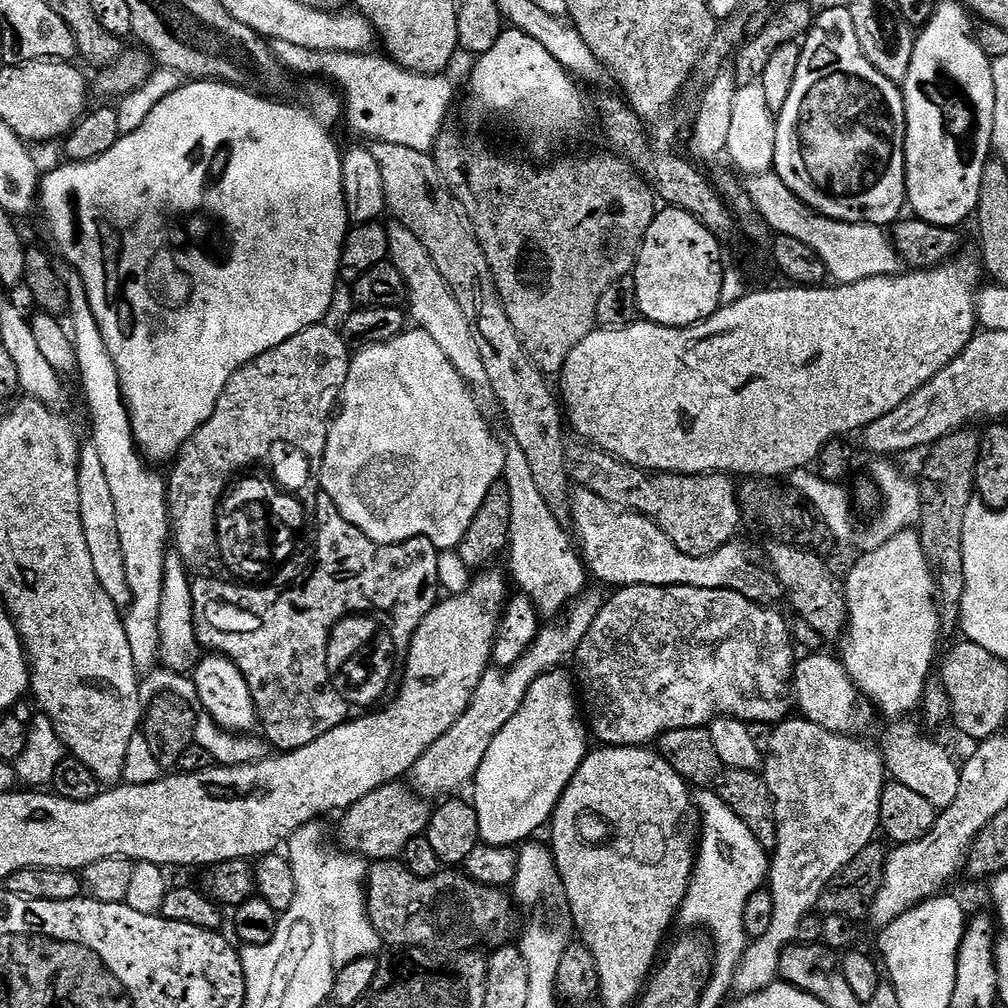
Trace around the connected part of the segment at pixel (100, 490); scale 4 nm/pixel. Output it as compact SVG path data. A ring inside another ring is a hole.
M84 446L80 450L80 513L98 582L102 590L110 594L117 608L127 609L132 603L132 591L126 578L127 558L123 554L123 538L119 534L118 509L110 481L106 478L106 469L102 467L102 458L98 458L98 450L94 446Z

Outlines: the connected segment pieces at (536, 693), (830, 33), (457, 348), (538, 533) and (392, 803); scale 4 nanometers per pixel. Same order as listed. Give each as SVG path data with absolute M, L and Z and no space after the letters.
M553 670L548 673L544 673L535 680L534 683L527 690L527 696L523 700L523 706L520 708L518 714L514 716L502 728L502 730L495 736L494 742L490 744L490 748L486 752L486 758L482 762L482 766L479 768L479 774L476 779L474 789L476 792L475 797L472 798L472 803L476 807L476 813L479 815L479 832L481 841L487 846L516 846L518 842L531 839L530 837L536 830L544 827L551 821L553 813L556 811L557 802L568 788L569 783L573 780L573 776L576 774L578 768L581 766L581 762L584 761L587 756L590 745L590 730L582 711L582 706L578 697L578 688L575 679L570 675L564 673L564 670Z
M848 7L826 9L815 17L814 27L807 33L802 44L802 58L798 62L798 78L794 78L794 90L786 102L786 106L778 114L776 125L776 175L786 182L786 186L800 201L807 204L813 212L829 216L832 220L841 220L843 224L879 224L892 226L901 219L906 208L906 182L904 181L904 139L906 138L906 114L904 113L904 93L890 78L886 78L866 58L862 46L858 42L858 34L854 34L854 18Z
M397 223L388 228L388 251L390 262L395 266L404 281L408 284L408 301L410 303L410 316L416 319L415 323L424 329L426 334L442 346L446 358L462 374L462 378L468 381L469 385L483 385L488 379L484 359L480 353L480 347L476 341L476 330L472 327L472 320L466 314L466 310L460 304L460 298L455 296L452 288L442 278L430 250L422 246L418 234L414 234L406 225Z
M512 446L507 449L502 480L505 485L508 483L506 492L512 506L507 556L516 567L519 591L531 596L545 617L559 617L589 587L590 573L586 561L577 545L576 548L572 545L567 530L560 525L561 517L552 511L542 490L538 490L530 462L520 448Z
M401 781L384 784L345 811L342 838L349 851L374 862L399 859L414 838L427 833L433 809L419 793L403 784Z

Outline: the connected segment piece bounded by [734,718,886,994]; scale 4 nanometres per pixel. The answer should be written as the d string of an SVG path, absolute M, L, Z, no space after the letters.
M795 718L785 719L783 722L775 725L776 733L772 736L772 756L767 757L766 767L763 769L762 775L765 782L770 786L772 798L776 802L776 831L774 840L777 840L776 853L773 851L770 856L770 891L774 898L774 922L770 926L770 930L766 930L766 934L755 937L749 943L747 951L740 963L740 968L736 972L735 991L740 994L755 994L761 992L764 988L770 987L777 983L780 976L780 959L782 954L788 949L788 945L797 939L796 936L800 932L800 923L808 916L811 908L815 909L820 902L820 896L826 890L828 883L840 873L840 871L857 856L866 845L873 843L877 839L878 829L880 828L880 803L882 802L882 790L886 783L886 760L876 748L871 748L868 744L863 744L863 739L849 738L841 736L834 732L827 732L825 728L819 728L816 724L811 724L806 719Z

